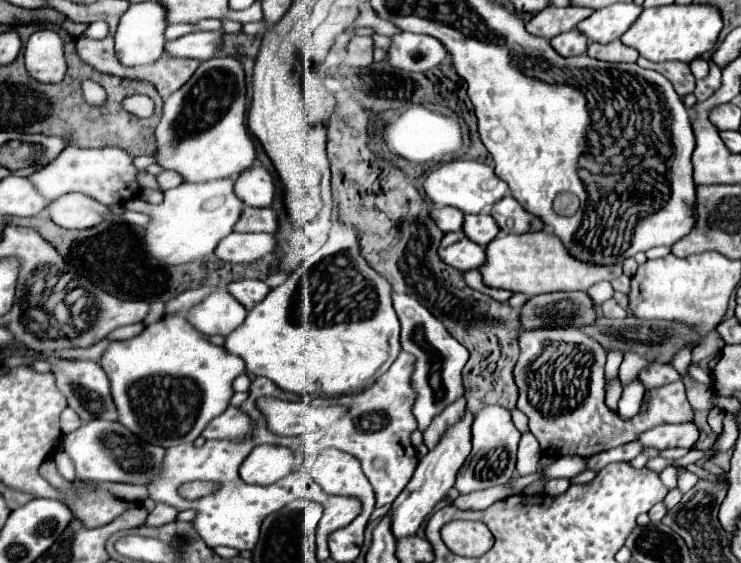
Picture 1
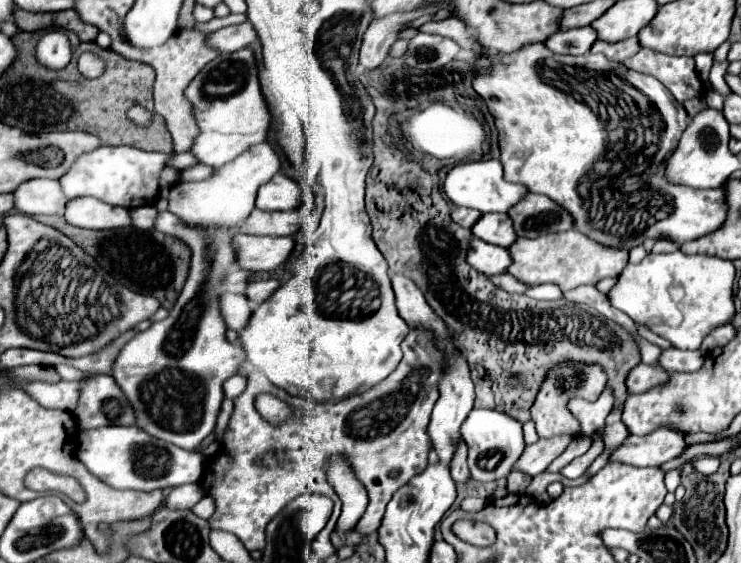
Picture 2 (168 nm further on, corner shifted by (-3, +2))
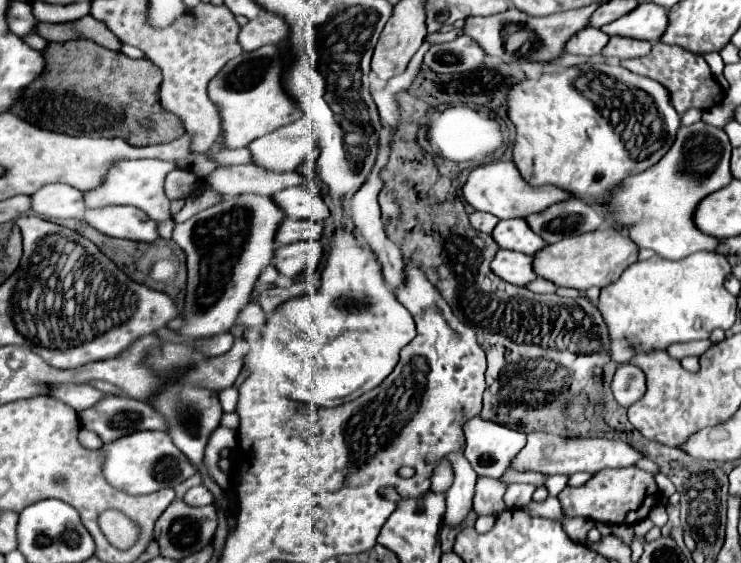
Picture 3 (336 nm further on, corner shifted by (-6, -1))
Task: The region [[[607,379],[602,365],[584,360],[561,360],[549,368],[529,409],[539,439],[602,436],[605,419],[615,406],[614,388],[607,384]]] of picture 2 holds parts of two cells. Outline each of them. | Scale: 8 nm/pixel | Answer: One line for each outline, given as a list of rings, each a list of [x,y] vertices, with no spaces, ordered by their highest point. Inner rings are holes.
[[[561,360],[560,363],[549,368],[546,376],[543,376],[542,384],[539,384],[534,404],[529,409],[539,439],[581,436],[580,421],[570,412],[569,401],[574,398],[582,398],[586,402],[596,401],[602,390],[607,387],[607,379],[608,376],[602,365],[585,363],[584,360]]]
[[[609,385],[596,401],[586,402],[582,398],[569,401],[570,412],[580,421],[581,436],[590,438],[602,436],[612,406],[615,406],[614,388]]]

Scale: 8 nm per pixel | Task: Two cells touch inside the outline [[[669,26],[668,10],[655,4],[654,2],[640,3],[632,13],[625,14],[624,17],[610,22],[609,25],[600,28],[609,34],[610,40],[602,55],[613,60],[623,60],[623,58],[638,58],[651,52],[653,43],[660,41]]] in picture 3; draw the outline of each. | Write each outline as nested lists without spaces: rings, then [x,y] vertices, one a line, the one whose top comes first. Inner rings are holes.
[[[654,2],[640,3],[632,13],[600,28],[609,37],[625,35],[630,38],[658,42],[669,26],[668,10]]]
[[[613,35],[608,45],[602,50],[602,55],[613,60],[623,58],[638,58],[651,52],[653,43],[648,40],[626,37],[625,35]]]

